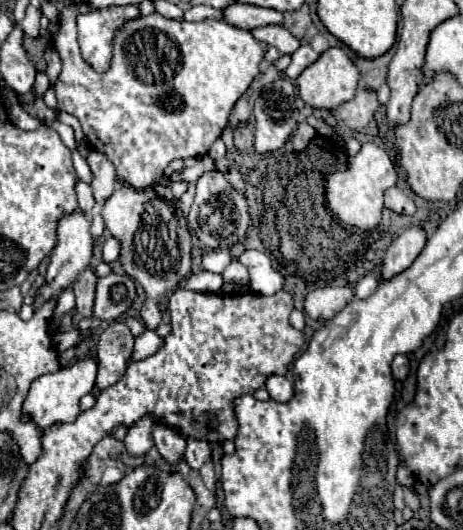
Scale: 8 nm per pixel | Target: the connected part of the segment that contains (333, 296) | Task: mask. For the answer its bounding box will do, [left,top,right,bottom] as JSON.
[305,287,355,321]

